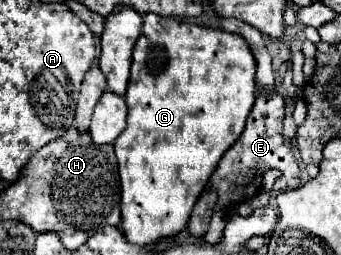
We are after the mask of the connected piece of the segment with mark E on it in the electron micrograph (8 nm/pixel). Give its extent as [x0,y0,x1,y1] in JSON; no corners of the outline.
[209,88,301,212]

